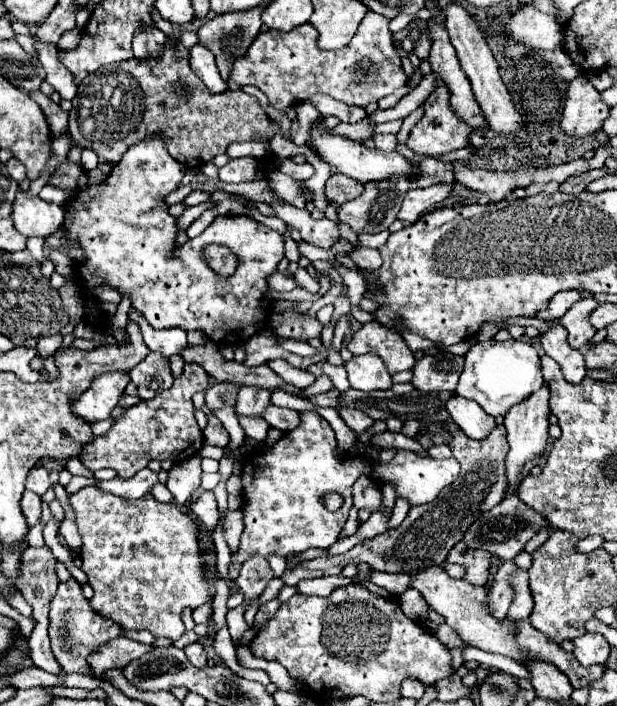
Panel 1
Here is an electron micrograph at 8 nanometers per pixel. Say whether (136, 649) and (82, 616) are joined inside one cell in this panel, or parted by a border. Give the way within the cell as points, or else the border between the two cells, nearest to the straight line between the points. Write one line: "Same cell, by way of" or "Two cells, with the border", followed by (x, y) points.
Two cells, with the border (92, 674), (91, 666), (87, 661), (88, 656), (95, 652), (102, 644), (106, 644), (106, 642), (123, 635)

